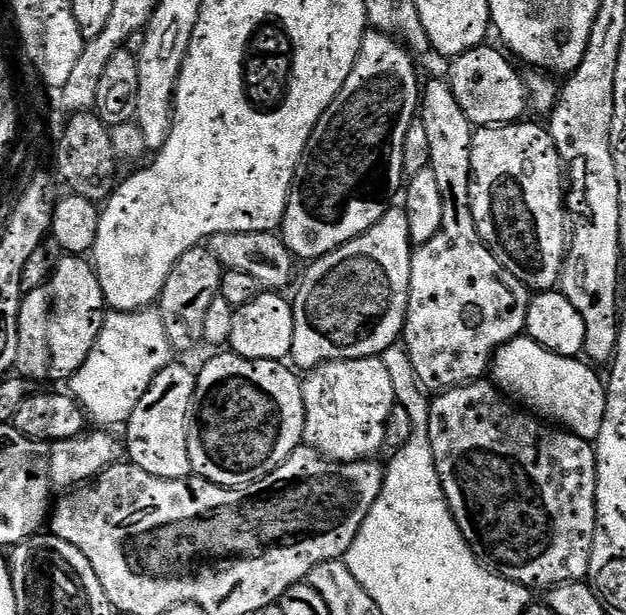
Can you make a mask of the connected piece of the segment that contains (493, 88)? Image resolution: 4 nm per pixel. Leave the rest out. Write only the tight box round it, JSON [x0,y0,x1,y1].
[448,44,528,128]

